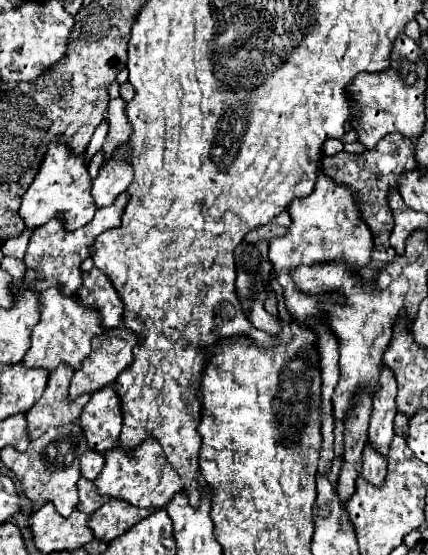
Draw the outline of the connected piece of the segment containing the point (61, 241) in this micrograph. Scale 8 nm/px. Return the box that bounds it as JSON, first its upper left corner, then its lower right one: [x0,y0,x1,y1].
[24,193,128,295]

